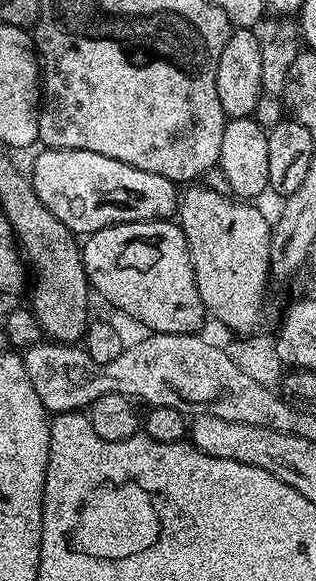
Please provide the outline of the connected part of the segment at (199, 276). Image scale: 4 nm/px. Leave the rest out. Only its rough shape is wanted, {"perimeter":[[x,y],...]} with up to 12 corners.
{"perimeter":[[204,184],[181,193],[205,311],[264,318],[270,218]]}

